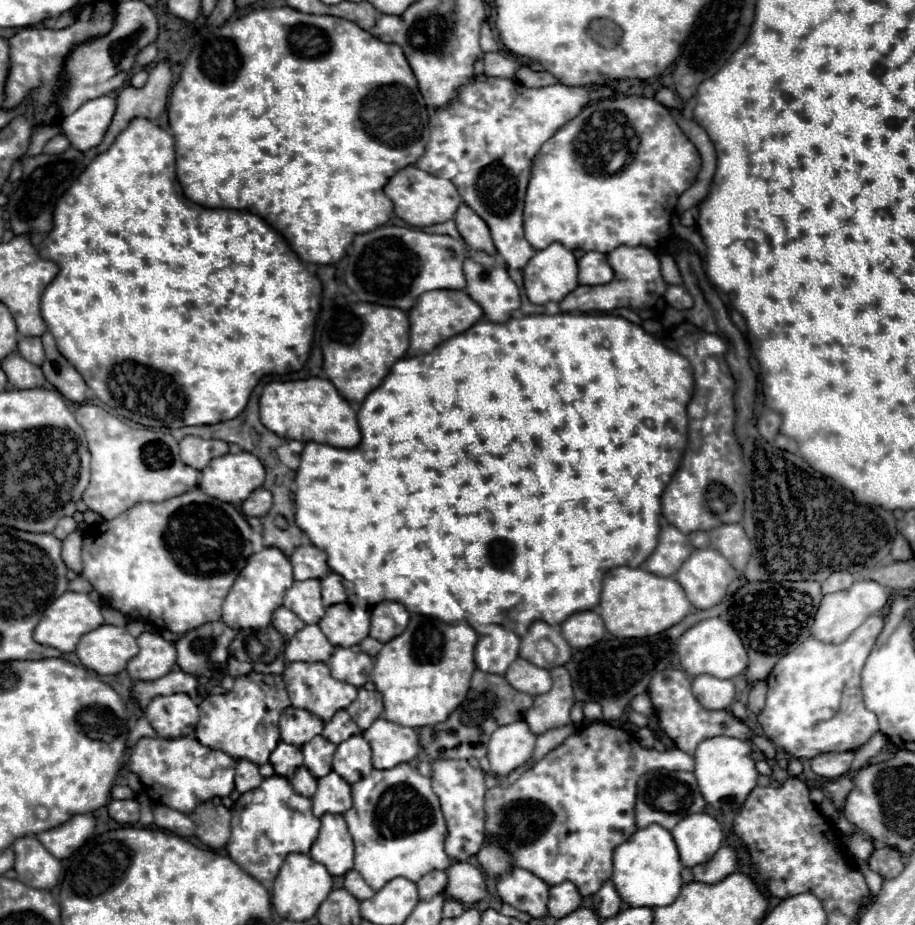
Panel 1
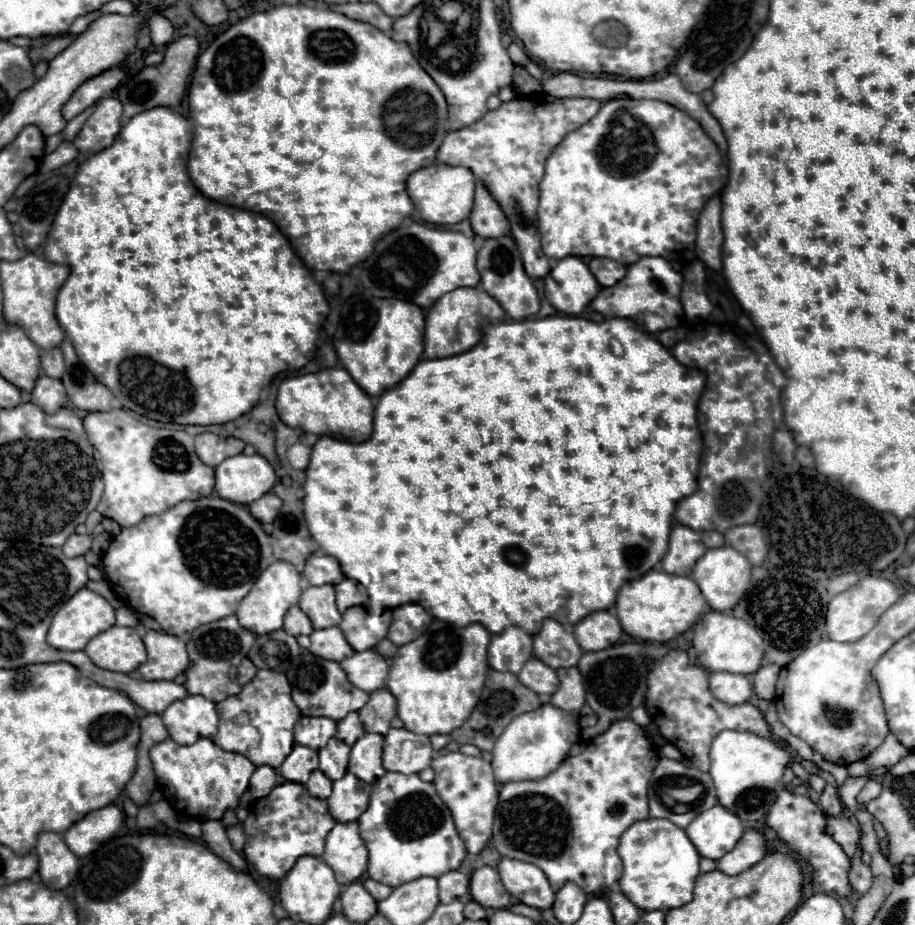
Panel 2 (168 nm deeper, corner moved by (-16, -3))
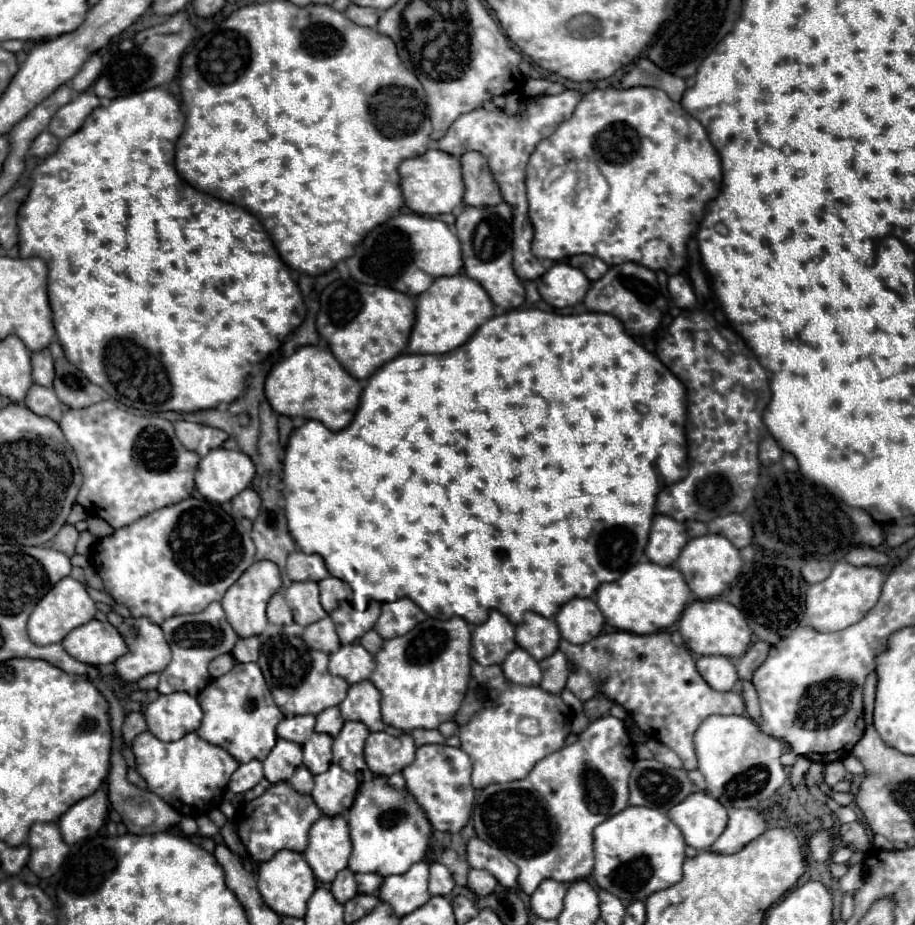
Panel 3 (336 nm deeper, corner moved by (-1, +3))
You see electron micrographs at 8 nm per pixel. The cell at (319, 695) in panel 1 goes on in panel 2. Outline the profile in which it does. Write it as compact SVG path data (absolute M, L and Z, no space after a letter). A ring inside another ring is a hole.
M304 651L300 657L296 657L286 671L286 677L292 687L292 699L300 707L302 715L308 717L330 717L334 721L344 719L350 711L358 711L368 701L368 693L360 691L352 683L348 683L348 677L344 675L342 667L336 661L320 659L308 651Z

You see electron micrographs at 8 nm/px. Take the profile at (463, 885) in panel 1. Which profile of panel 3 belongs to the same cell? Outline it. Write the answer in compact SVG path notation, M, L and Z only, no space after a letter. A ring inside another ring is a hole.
M469 869L467 875L467 889L473 891L479 897L487 897L493 893L493 889L497 887L497 879L483 869Z

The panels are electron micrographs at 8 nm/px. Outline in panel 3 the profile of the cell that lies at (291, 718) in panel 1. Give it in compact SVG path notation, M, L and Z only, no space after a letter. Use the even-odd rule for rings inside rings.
M313 715L287 717L277 725L277 735L281 739L287 739L287 741L303 745L313 735L313 727L315 727L315 717Z

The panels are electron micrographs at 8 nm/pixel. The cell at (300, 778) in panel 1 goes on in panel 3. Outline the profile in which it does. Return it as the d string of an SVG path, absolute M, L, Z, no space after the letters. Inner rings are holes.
M299 765L293 773L293 777L289 779L289 783L293 785L293 789L297 789L299 793L311 793L313 791L313 775L309 773L309 769L305 769L305 765Z

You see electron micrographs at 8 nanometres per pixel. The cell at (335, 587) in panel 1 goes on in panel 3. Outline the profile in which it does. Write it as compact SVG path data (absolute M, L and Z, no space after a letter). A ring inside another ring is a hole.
M327 577L319 581L321 605L325 611L333 611L341 601L351 601L351 587L337 577Z

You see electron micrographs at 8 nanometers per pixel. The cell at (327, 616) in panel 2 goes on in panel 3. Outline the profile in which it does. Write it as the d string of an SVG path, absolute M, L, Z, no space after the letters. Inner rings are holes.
M313 581L291 583L285 589L285 599L293 611L293 619L299 625L311 625L327 615L327 611L319 603L319 587Z

